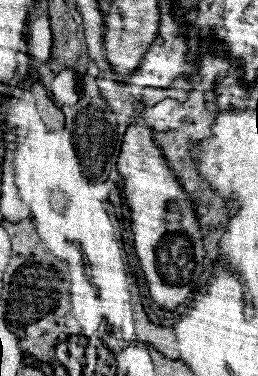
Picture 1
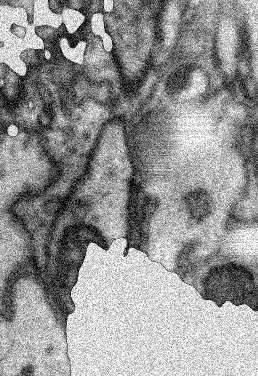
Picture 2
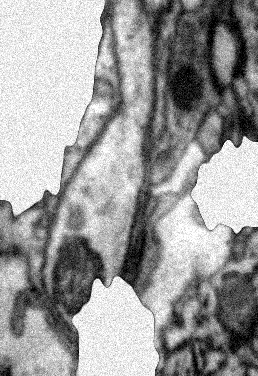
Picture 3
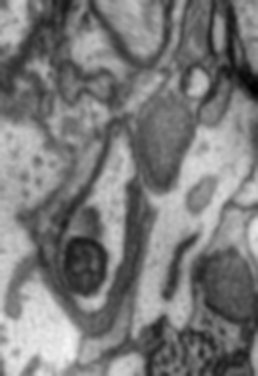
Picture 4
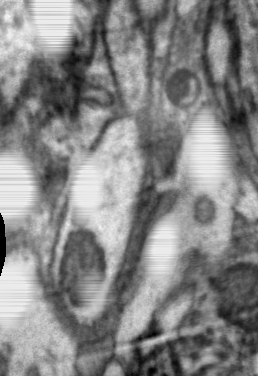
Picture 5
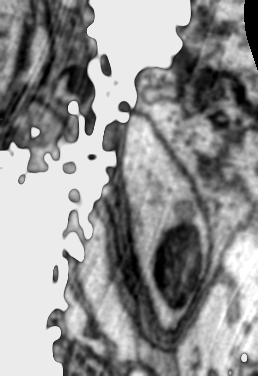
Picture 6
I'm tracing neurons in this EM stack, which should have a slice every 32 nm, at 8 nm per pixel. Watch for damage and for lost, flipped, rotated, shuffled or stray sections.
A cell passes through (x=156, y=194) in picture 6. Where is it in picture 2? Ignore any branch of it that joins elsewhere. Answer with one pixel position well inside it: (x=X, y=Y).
(x=95, y=237)

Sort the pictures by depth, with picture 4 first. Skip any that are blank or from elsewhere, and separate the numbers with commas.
4, 1, 2, 6, 5, 3

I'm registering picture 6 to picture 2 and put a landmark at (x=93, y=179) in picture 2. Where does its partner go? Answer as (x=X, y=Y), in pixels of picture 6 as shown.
(x=166, y=173)

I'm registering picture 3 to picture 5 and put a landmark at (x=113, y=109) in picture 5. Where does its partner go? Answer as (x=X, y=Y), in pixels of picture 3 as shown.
(x=115, y=106)

